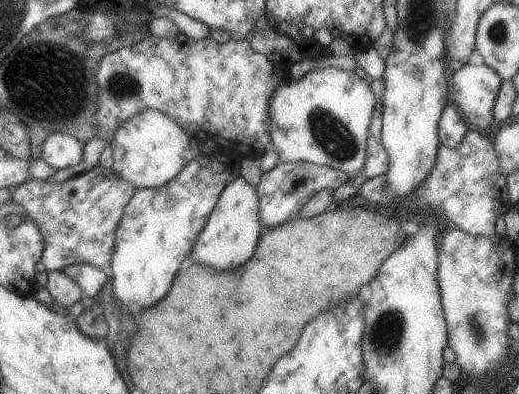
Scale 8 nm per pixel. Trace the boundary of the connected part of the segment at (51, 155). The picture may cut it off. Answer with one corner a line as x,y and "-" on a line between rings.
54,132
44,142
42,158
58,171
66,169
82,161
85,157
85,145
76,136

